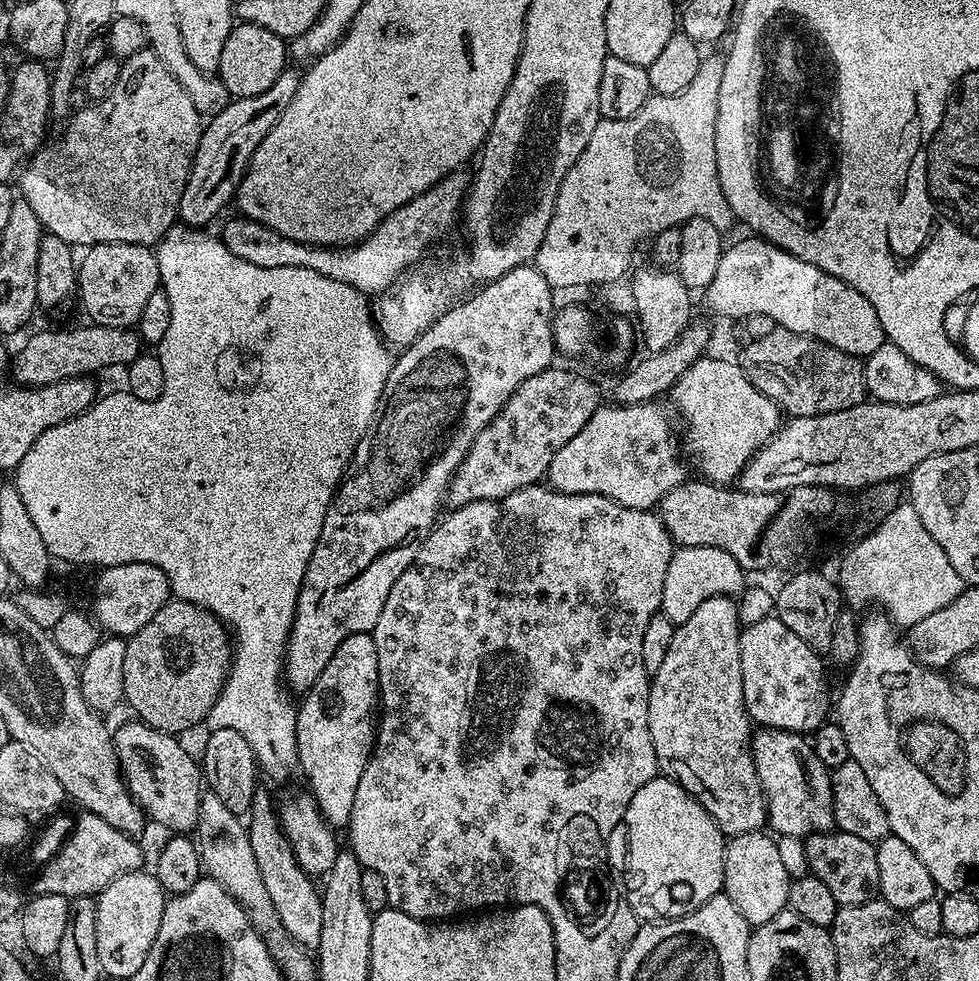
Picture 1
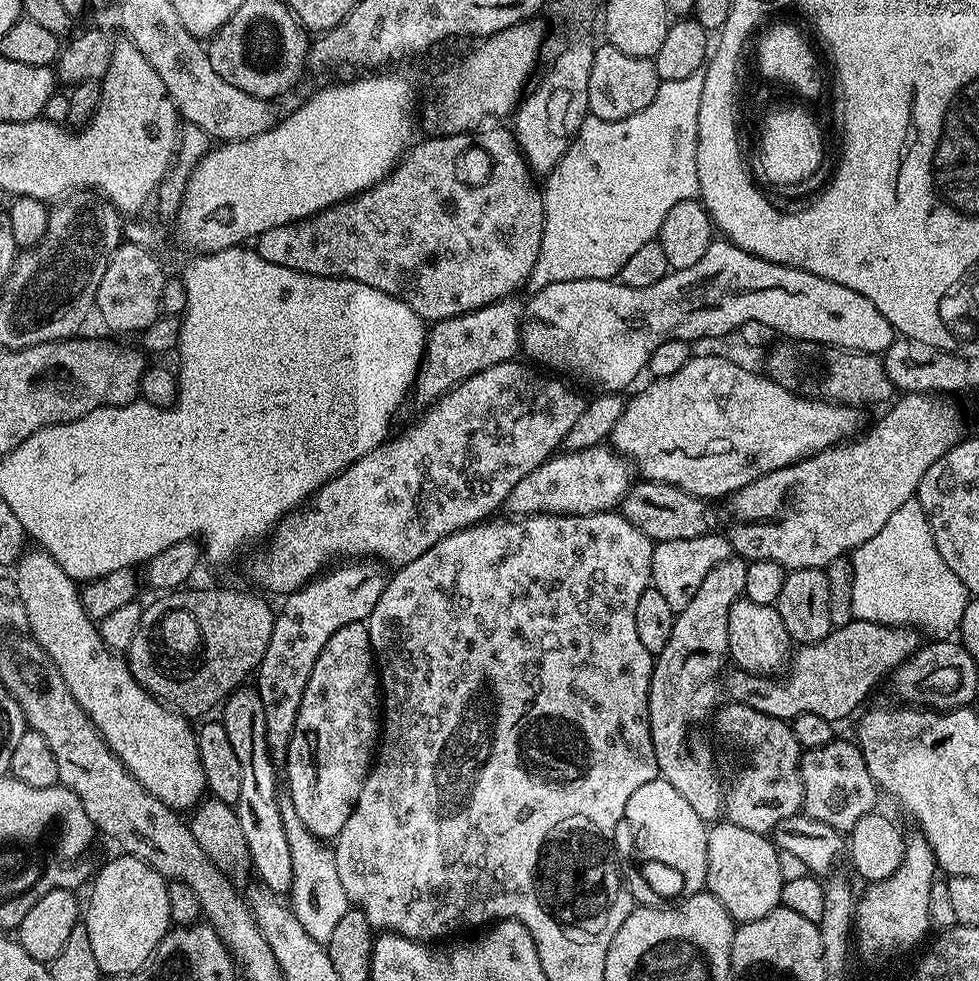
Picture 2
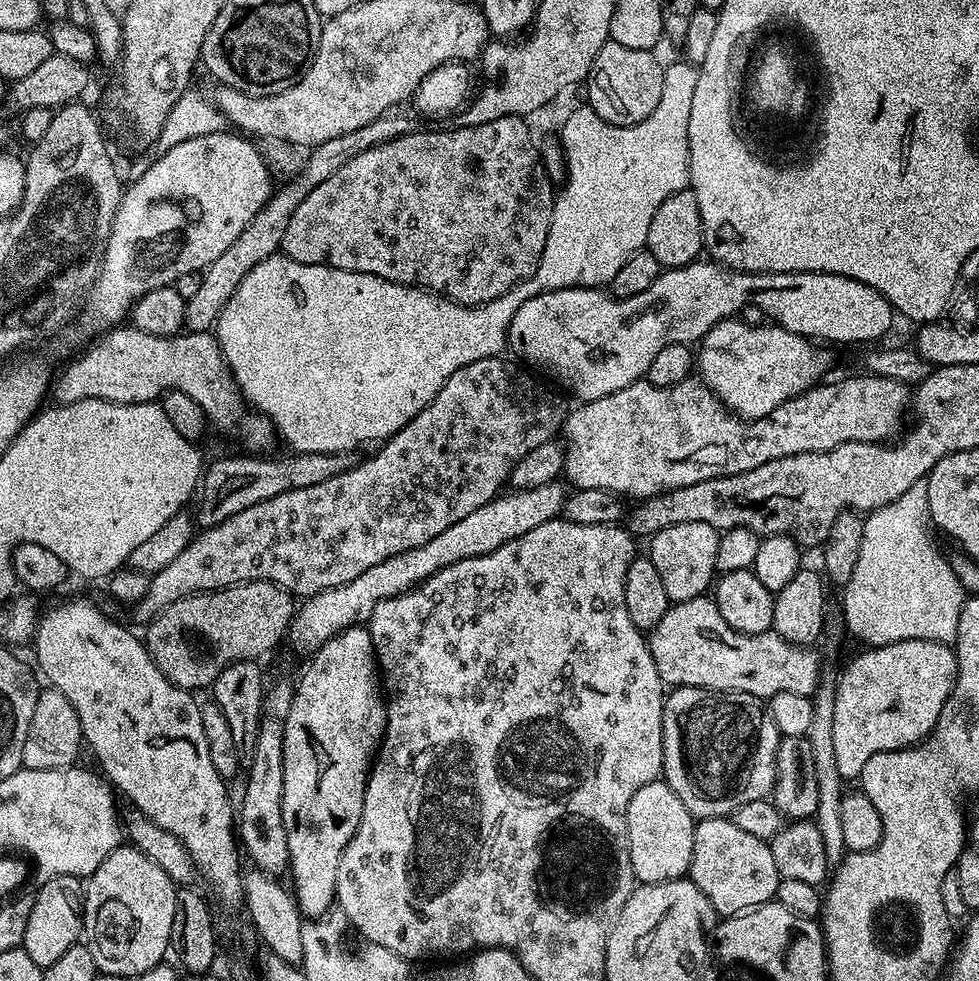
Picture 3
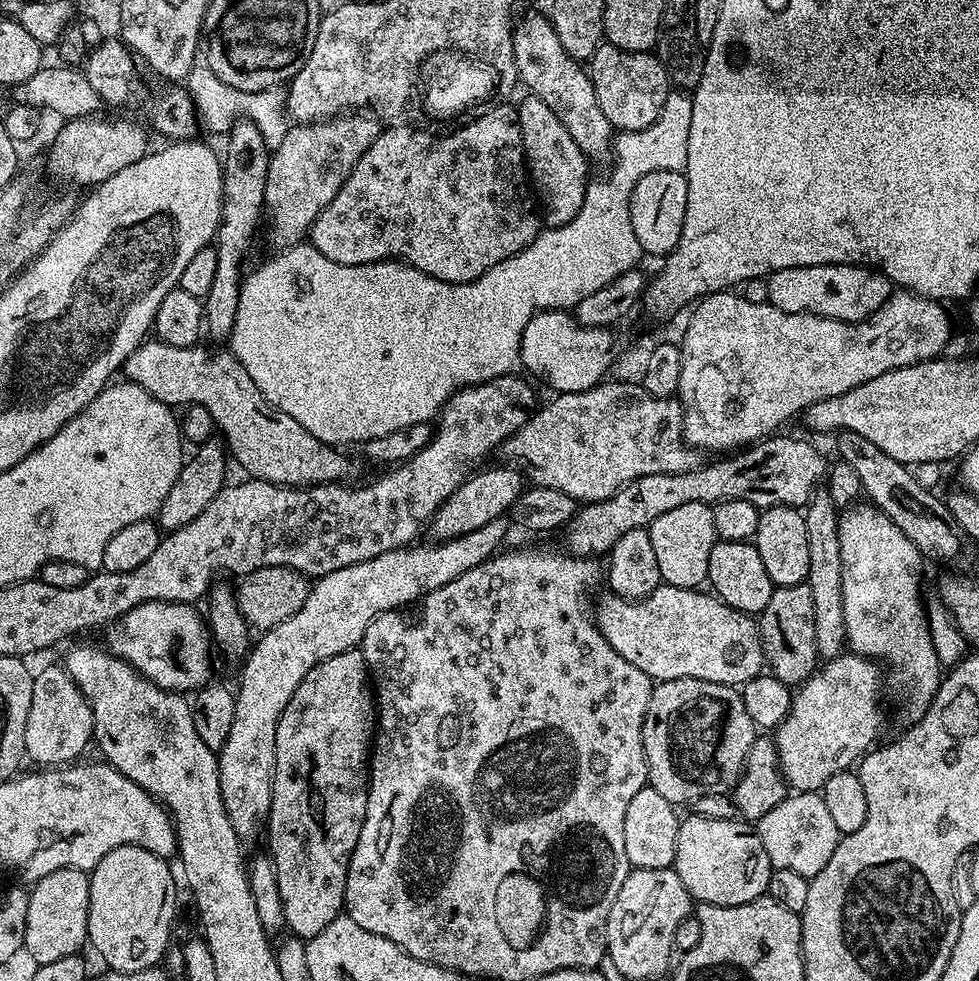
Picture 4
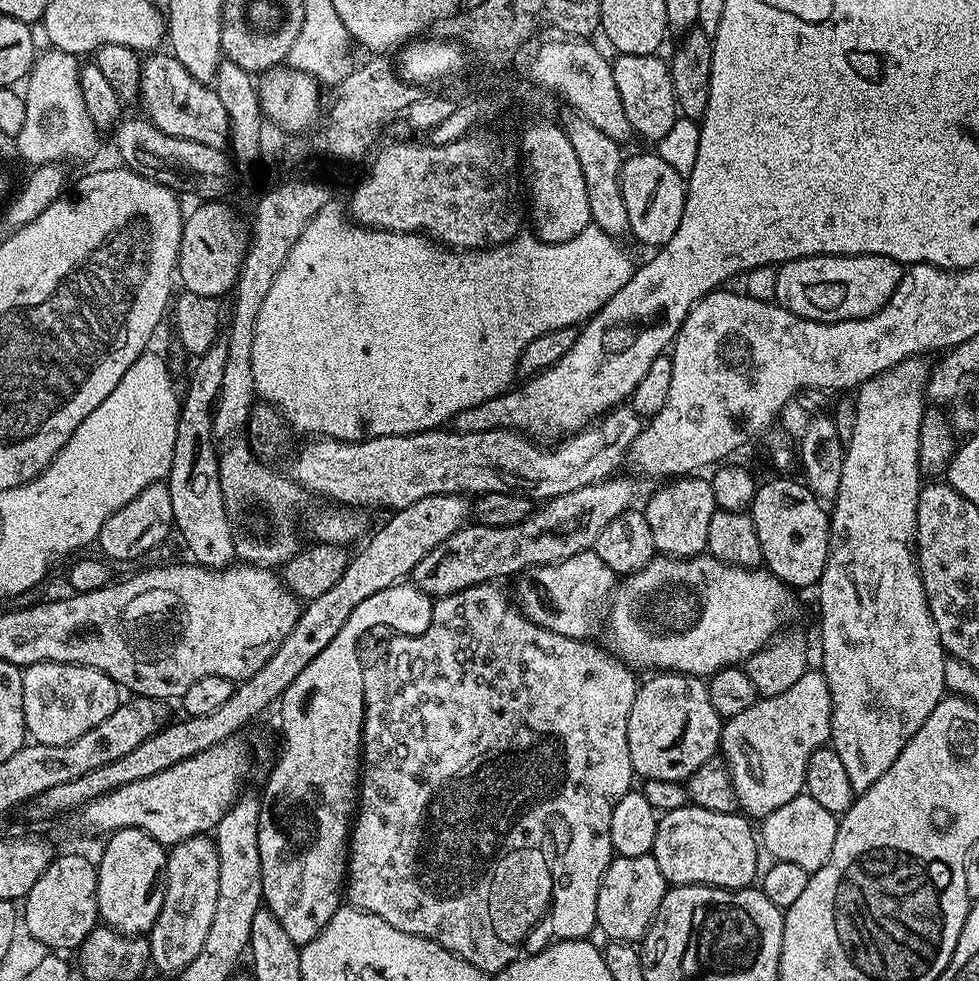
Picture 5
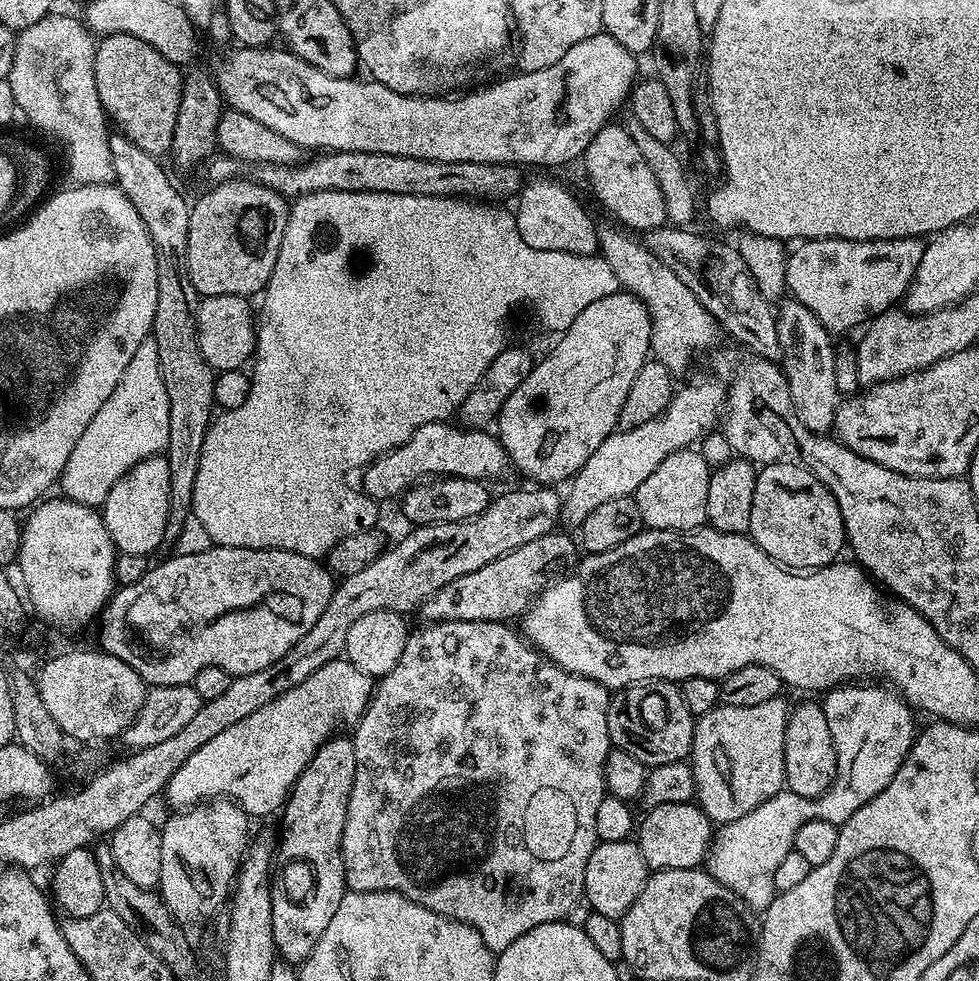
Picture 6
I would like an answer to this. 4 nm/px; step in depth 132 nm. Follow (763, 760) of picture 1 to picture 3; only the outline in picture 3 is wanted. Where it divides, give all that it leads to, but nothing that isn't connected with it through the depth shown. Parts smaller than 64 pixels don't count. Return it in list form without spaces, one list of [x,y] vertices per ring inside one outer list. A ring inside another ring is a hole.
[[[676,686],[664,697],[662,754],[665,784],[682,798],[682,806],[697,821],[731,817],[746,802],[767,800],[776,784],[776,755],[781,734],[757,697],[745,692],[715,692],[698,686]]]

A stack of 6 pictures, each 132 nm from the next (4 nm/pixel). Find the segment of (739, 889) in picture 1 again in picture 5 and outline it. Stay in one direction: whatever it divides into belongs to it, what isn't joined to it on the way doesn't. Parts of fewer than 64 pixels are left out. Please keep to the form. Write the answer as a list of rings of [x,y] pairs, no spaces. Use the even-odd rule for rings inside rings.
[[[689,802],[660,816],[658,834],[654,836],[650,855],[654,862],[658,862],[658,870],[662,870],[669,885],[709,884],[715,888],[746,888],[755,881],[752,880],[755,876],[757,879],[761,867],[758,836],[748,823],[747,815],[706,810]]]

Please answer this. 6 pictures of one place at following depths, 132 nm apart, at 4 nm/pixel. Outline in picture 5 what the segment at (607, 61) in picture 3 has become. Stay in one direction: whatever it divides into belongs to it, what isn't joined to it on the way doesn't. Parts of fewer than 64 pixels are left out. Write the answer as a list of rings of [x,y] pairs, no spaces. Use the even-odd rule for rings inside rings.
[[[653,54],[617,55],[611,61],[614,83],[618,86],[618,95],[622,98],[622,110],[630,118],[630,126],[637,137],[658,142],[670,134],[670,126],[678,118],[672,75],[668,69],[668,60]]]

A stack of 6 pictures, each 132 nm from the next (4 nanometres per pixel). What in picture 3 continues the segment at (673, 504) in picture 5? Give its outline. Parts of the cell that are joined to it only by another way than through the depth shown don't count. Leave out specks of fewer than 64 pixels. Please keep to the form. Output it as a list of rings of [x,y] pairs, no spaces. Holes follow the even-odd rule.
[[[678,522],[674,526],[666,526],[666,530],[658,530],[650,537],[649,544],[652,545],[646,549],[646,555],[658,569],[669,601],[685,604],[690,598],[705,595],[713,587],[717,575],[719,541],[718,529],[706,522]]]

